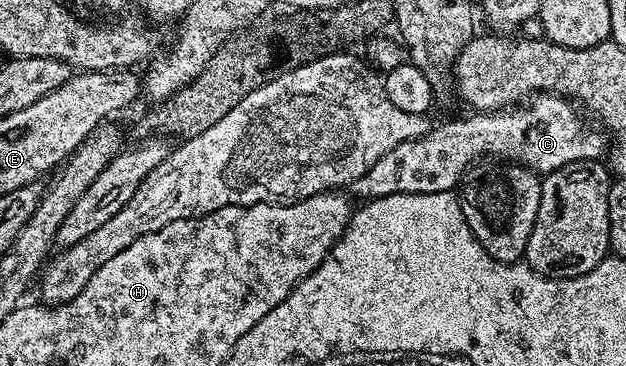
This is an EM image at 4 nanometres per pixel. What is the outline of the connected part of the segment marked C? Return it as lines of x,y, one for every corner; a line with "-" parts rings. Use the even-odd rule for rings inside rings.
535,93
526,100
525,105
512,105
486,113
471,113
468,119
451,119
440,127
439,124
432,126
427,134
411,141
401,141
401,145
389,149
389,153
385,153
381,161
373,161
373,167
349,185
350,194
360,195
360,200
370,201
390,195
454,192
467,168
484,157
498,157
503,161
521,163
536,173
556,171
565,165
586,159
602,160
609,147
608,136
598,126
590,127
575,110
576,104
564,96

